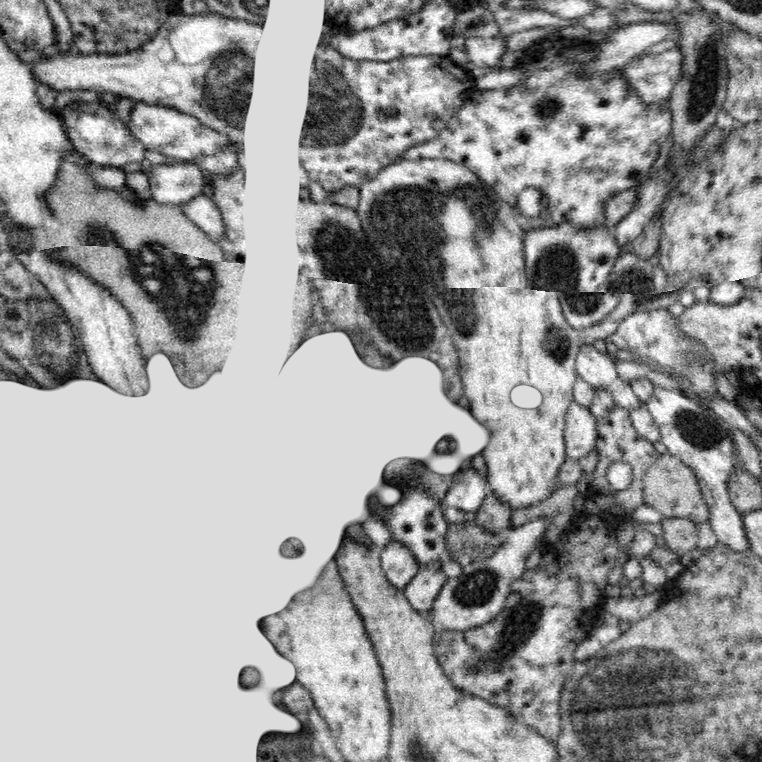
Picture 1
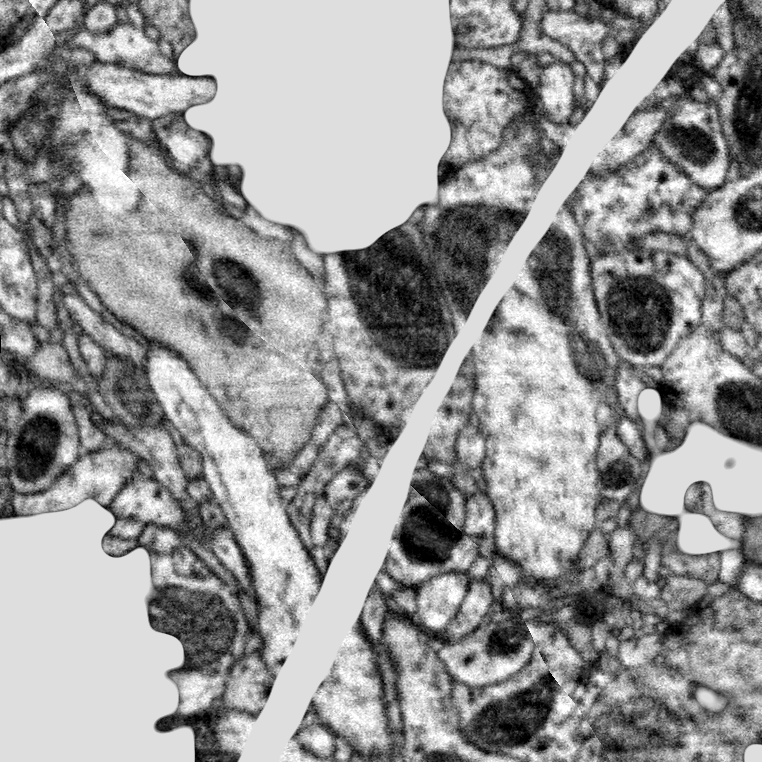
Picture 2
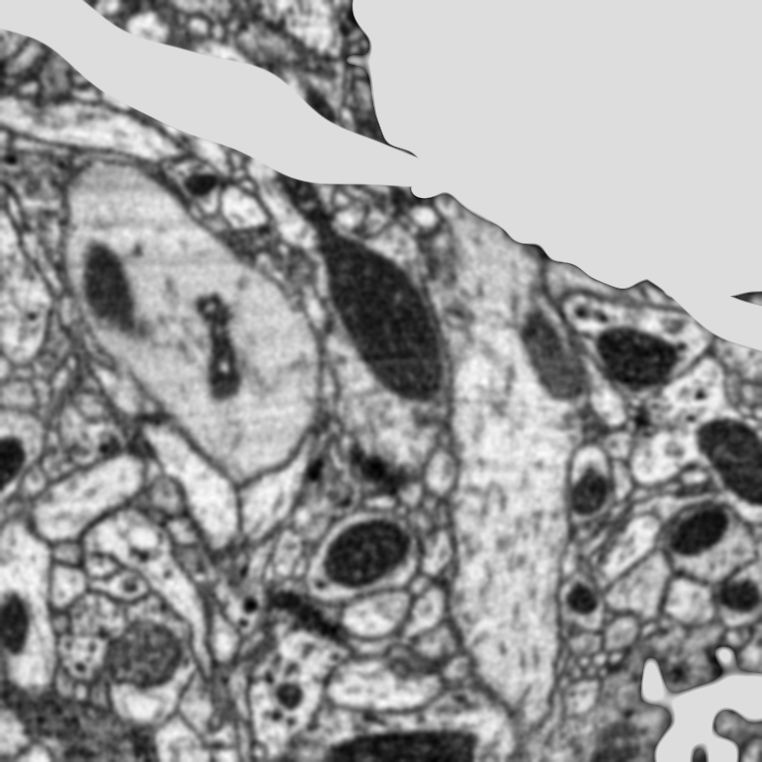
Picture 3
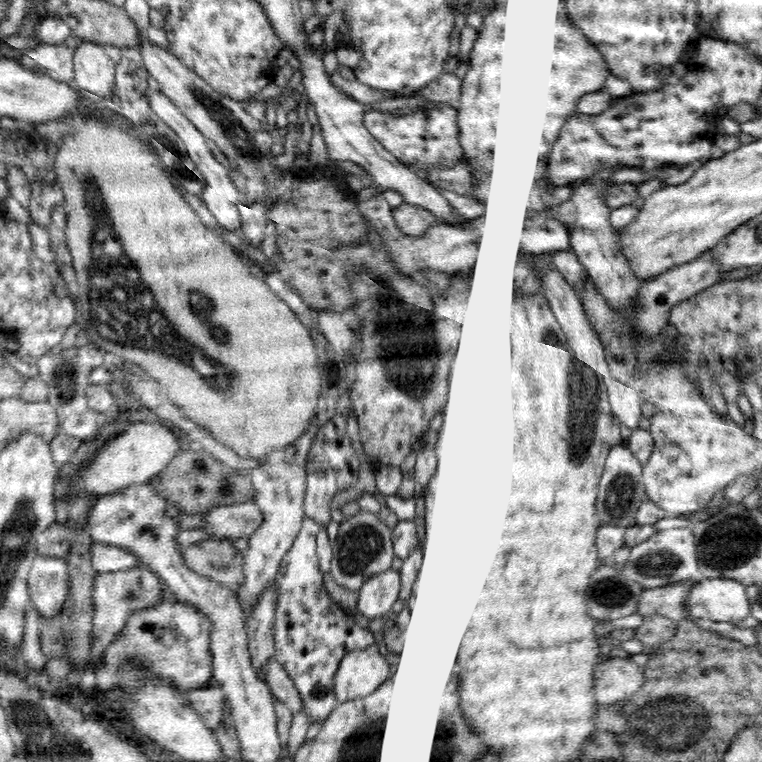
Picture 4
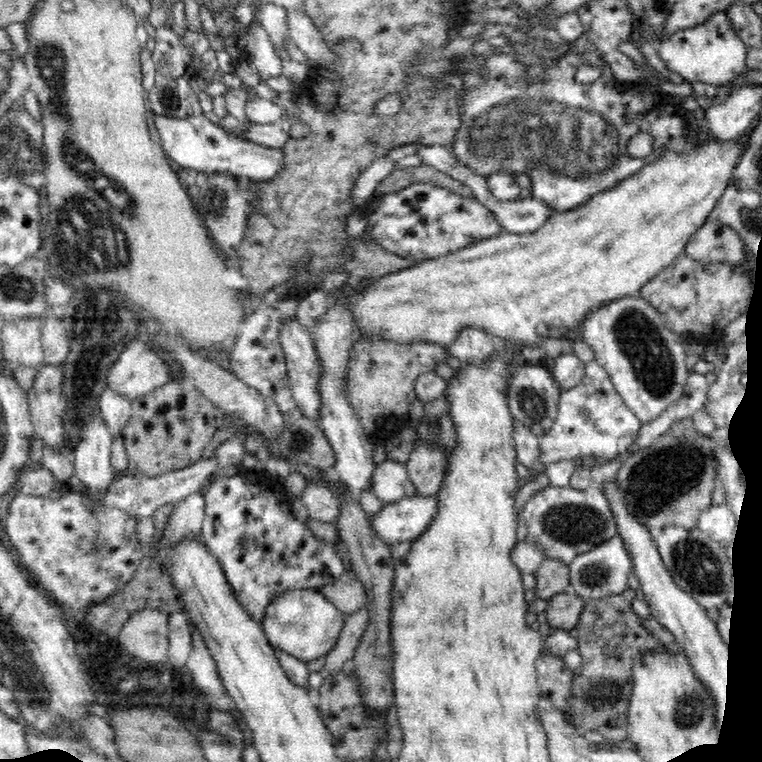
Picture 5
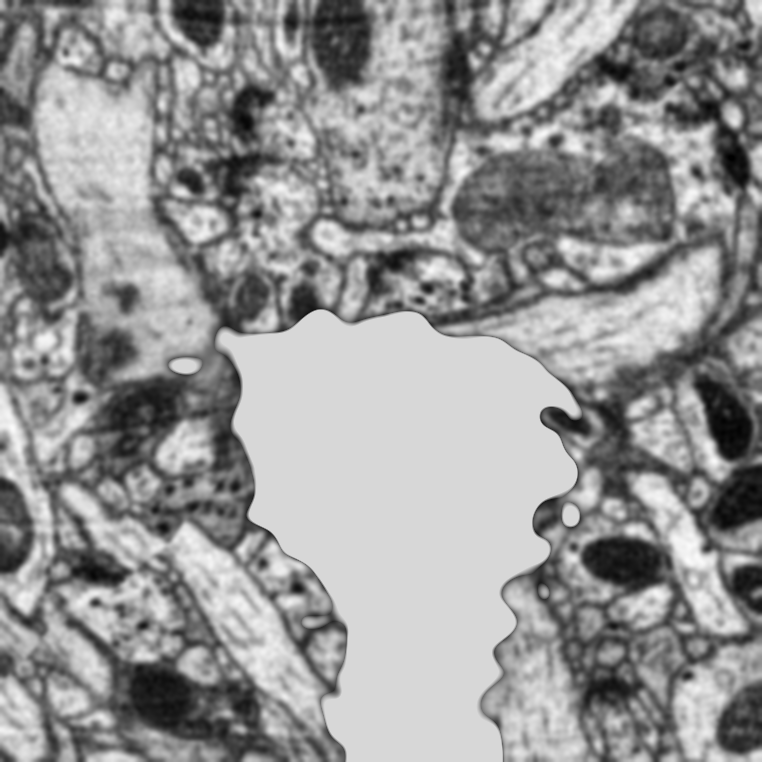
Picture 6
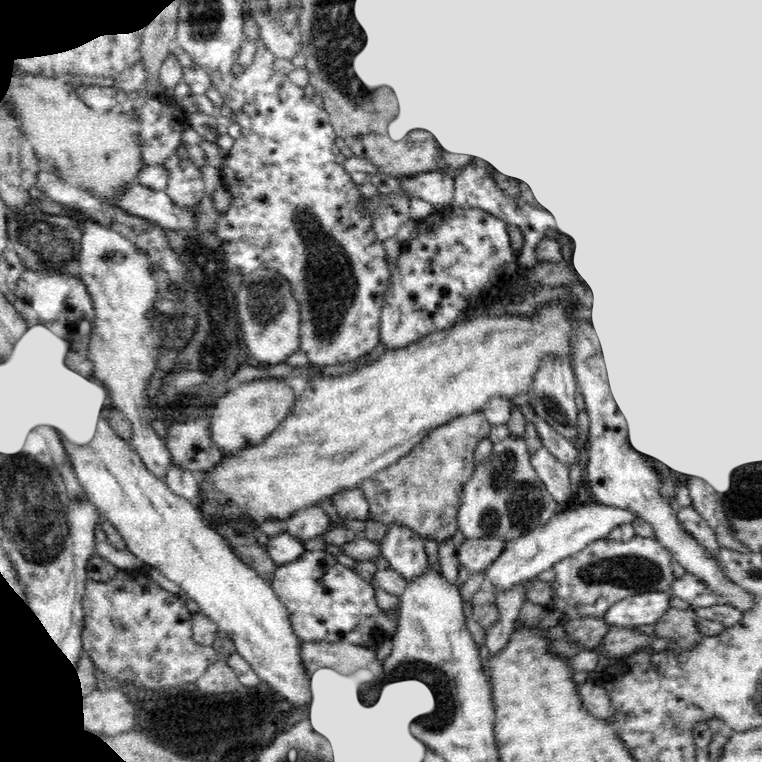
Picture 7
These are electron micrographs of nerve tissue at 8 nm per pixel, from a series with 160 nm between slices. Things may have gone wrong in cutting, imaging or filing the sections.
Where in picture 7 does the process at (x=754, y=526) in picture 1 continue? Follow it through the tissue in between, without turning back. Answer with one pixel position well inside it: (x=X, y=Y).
(x=642, y=609)

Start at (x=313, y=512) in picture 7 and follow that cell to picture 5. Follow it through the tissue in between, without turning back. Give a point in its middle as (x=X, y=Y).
(x=143, y=496)

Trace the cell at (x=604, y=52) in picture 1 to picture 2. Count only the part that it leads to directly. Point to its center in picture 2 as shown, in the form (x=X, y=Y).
(x=628, y=141)

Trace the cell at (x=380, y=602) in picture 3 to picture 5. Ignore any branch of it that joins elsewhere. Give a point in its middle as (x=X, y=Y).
(x=403, y=521)

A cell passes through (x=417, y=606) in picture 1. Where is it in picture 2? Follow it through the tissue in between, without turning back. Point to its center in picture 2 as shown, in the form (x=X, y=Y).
(x=478, y=601)

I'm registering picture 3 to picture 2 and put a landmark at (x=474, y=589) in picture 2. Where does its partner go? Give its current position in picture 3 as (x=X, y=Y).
(x=407, y=607)

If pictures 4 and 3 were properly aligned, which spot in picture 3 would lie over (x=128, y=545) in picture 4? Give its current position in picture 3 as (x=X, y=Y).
(x=133, y=564)

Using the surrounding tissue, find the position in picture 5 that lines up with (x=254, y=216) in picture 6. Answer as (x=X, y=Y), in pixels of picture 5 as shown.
(x=219, y=146)

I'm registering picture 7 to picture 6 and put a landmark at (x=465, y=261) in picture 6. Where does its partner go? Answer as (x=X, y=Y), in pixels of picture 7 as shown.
(x=496, y=211)

